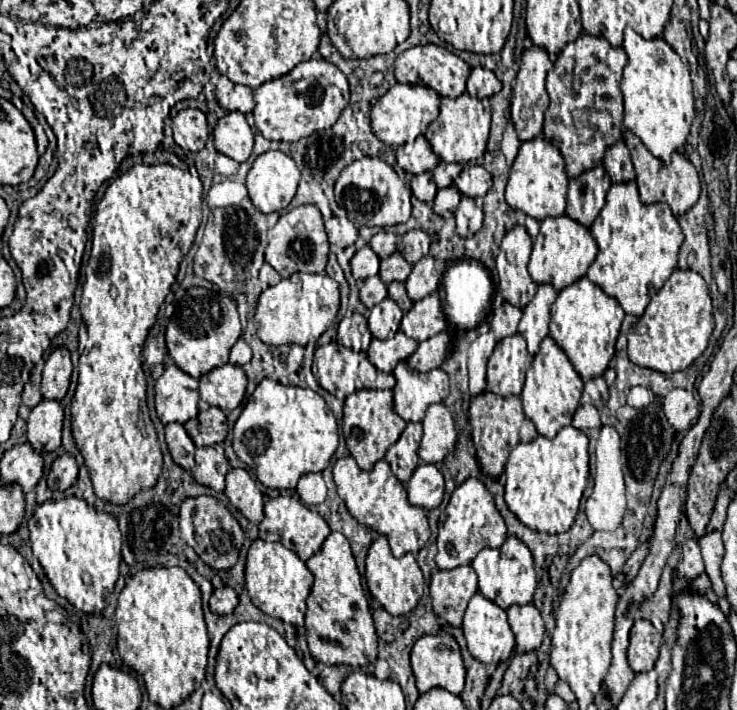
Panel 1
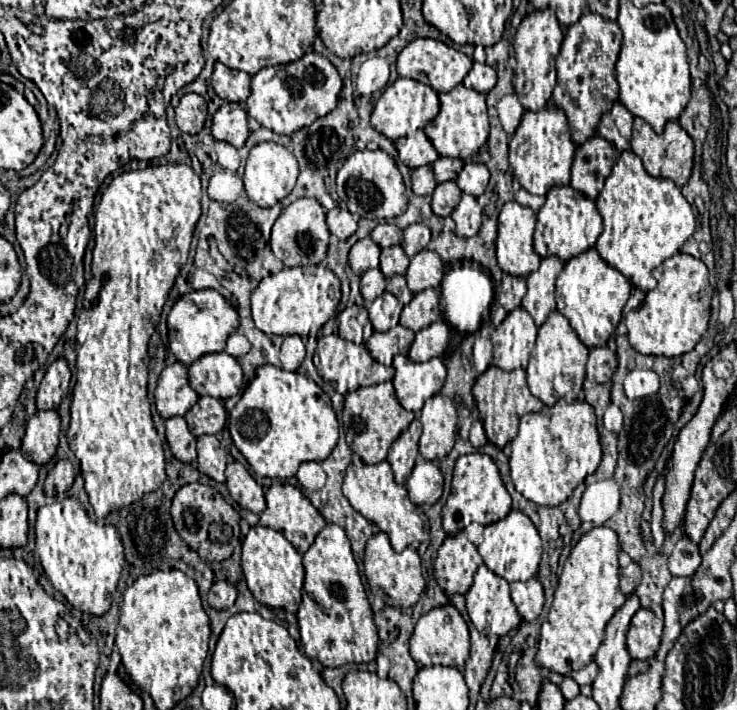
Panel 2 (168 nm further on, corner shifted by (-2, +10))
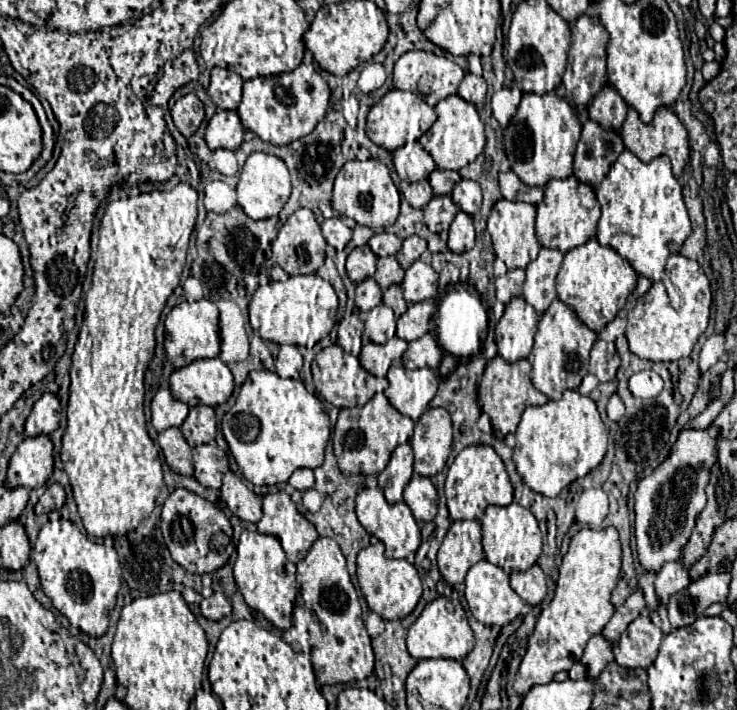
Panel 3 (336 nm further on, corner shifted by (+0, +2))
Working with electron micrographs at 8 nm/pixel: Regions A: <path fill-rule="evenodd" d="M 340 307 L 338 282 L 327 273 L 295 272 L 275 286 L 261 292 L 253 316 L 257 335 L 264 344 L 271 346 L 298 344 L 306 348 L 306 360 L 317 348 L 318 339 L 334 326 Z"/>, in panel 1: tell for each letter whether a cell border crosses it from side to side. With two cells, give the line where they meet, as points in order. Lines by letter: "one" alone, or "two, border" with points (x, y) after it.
A: one

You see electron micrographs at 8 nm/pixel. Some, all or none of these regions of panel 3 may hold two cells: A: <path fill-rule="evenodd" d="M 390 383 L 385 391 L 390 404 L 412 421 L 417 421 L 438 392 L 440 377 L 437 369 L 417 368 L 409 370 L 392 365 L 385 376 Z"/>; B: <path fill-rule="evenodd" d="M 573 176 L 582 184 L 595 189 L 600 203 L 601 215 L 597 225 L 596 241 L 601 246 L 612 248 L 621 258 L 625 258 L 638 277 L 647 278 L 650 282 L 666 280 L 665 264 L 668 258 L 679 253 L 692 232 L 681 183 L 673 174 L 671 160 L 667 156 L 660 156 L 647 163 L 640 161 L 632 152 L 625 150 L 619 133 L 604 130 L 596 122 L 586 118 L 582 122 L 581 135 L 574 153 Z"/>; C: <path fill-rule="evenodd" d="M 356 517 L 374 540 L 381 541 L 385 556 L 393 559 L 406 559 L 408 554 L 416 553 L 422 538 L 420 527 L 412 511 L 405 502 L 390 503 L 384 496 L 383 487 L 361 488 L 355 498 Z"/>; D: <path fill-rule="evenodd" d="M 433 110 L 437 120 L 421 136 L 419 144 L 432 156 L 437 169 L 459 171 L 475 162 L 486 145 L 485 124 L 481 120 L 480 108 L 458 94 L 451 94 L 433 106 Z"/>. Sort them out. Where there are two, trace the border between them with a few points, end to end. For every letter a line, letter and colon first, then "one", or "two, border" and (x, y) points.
A: one
B: two, border (624, 149), (609, 169), (595, 188)
C: one
D: one

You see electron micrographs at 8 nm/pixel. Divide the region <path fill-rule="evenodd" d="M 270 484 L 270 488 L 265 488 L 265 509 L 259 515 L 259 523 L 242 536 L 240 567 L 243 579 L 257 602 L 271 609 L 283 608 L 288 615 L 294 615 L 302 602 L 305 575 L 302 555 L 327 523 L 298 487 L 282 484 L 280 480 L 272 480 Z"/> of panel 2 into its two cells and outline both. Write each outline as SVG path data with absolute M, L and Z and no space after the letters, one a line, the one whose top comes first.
M272 480L272 486L265 488L264 512L259 515L259 523L262 526L277 530L284 538L296 548L296 551L304 555L314 543L318 532L327 525L319 515L318 510L311 504L309 497L296 486L290 483L282 484L280 480Z
M258 523L242 536L239 556L243 579L254 599L271 609L283 608L288 615L294 615L302 602L305 572L302 555L284 535Z

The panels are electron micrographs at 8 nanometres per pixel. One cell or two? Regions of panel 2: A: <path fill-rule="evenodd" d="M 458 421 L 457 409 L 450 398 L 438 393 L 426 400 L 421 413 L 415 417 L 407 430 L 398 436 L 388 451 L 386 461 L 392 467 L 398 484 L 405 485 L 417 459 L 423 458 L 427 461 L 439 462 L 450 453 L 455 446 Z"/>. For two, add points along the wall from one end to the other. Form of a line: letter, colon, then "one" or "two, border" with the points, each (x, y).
A: two, border (418, 416), (418, 421), (421, 425), (421, 433), (418, 440), (418, 454), (420, 457)

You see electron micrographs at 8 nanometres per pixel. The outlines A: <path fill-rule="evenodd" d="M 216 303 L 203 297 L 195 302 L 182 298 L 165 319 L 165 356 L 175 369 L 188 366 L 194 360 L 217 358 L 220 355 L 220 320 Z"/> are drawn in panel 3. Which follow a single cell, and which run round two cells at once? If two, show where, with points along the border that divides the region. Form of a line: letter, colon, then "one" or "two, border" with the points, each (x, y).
A: one

